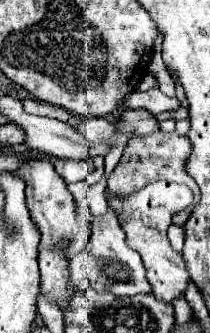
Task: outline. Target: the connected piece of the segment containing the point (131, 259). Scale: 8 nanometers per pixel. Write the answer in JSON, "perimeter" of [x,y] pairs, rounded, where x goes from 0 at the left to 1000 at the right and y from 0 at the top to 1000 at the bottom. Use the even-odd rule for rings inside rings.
{"perimeter":[[[505,634],[495,646],[419,640],[419,688],[429,688],[429,730],[419,754],[438,784],[438,802],[419,814],[429,856],[448,868],[524,868],[543,886],[648,886],[648,880],[705,880],[714,856],[686,826],[686,796],[667,784],[667,766],[600,736],[600,700],[552,652],[552,640]],[[495,778],[495,802],[467,802],[467,790]]]}

